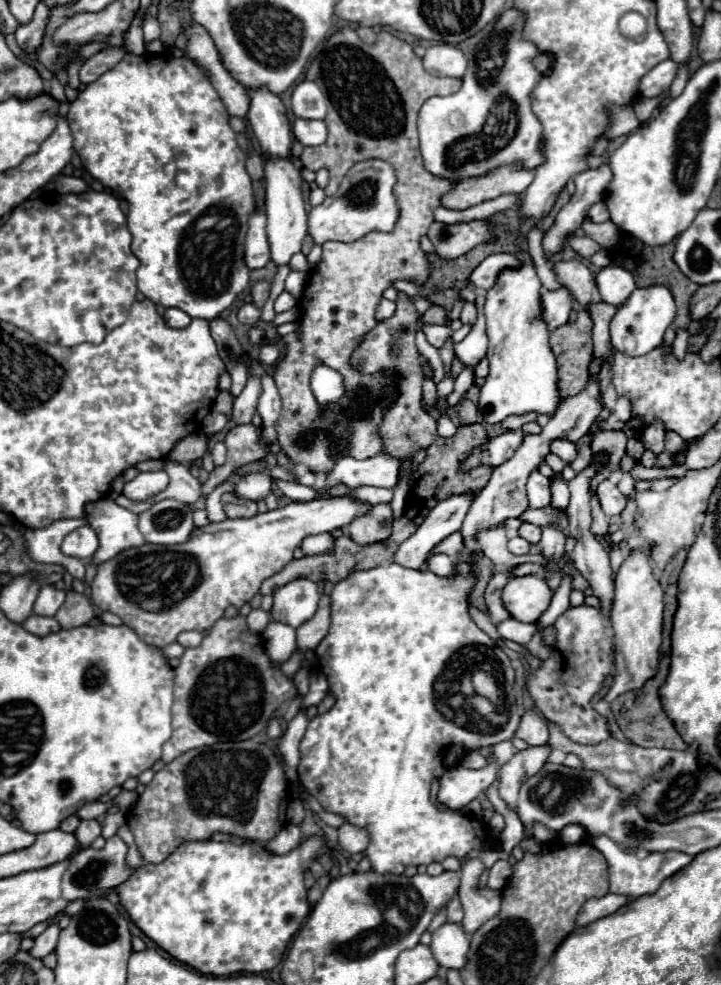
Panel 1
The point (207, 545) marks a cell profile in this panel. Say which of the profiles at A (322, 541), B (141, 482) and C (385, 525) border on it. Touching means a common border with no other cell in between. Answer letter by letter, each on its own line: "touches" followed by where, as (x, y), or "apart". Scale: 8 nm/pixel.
A: touches (314, 534)
B: apart
C: touches (358, 515)

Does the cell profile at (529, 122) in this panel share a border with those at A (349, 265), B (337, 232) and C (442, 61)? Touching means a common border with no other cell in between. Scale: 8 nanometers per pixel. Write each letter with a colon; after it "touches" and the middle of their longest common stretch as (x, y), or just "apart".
A: touches (418, 135)
B: apart
C: touches (466, 67)

